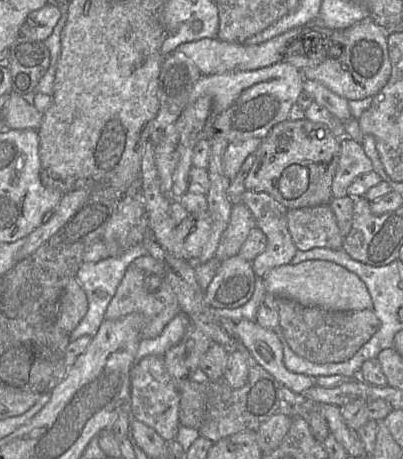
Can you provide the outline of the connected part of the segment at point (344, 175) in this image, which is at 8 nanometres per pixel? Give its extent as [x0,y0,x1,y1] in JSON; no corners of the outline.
[332,137,373,198]

